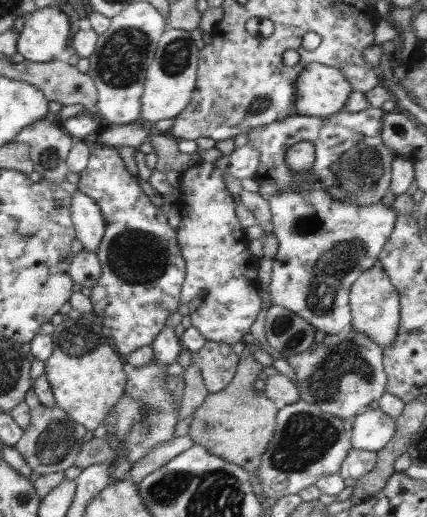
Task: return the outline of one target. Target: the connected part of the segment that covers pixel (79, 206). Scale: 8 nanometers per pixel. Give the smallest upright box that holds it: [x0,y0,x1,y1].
[71,190,106,252]

